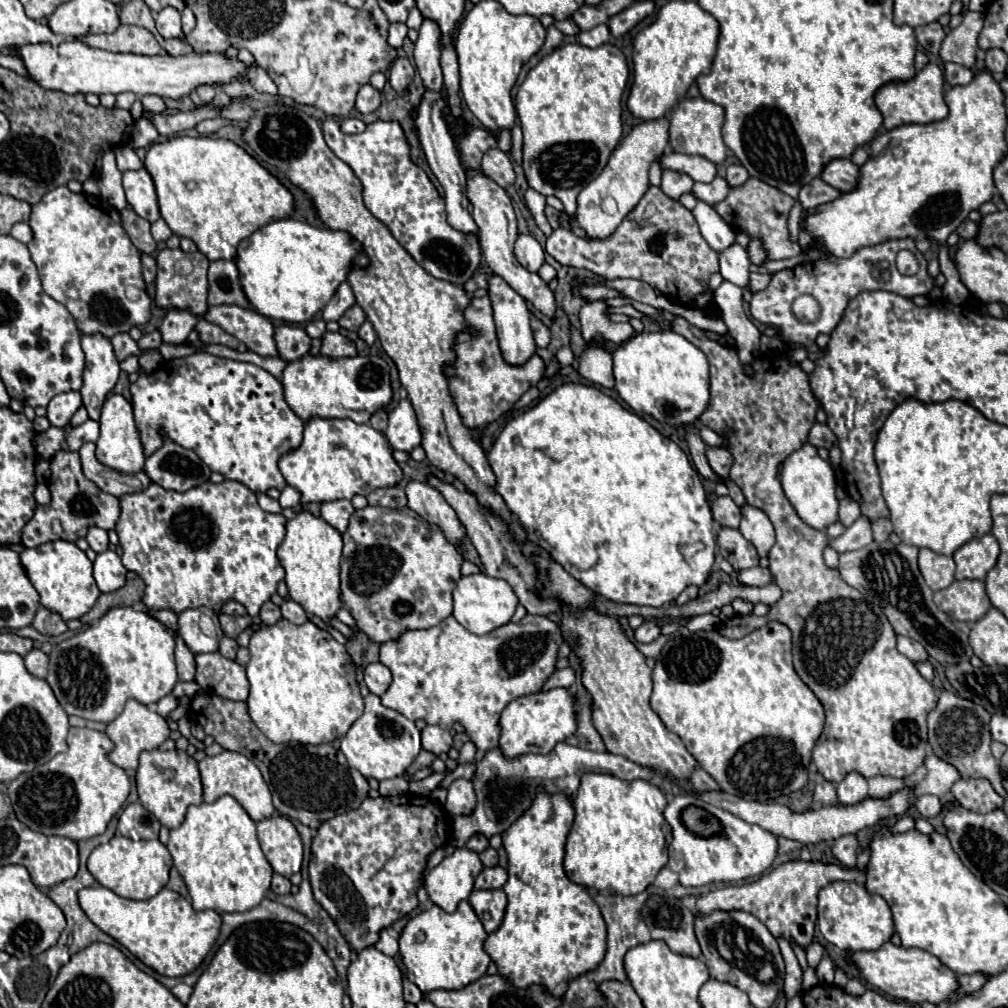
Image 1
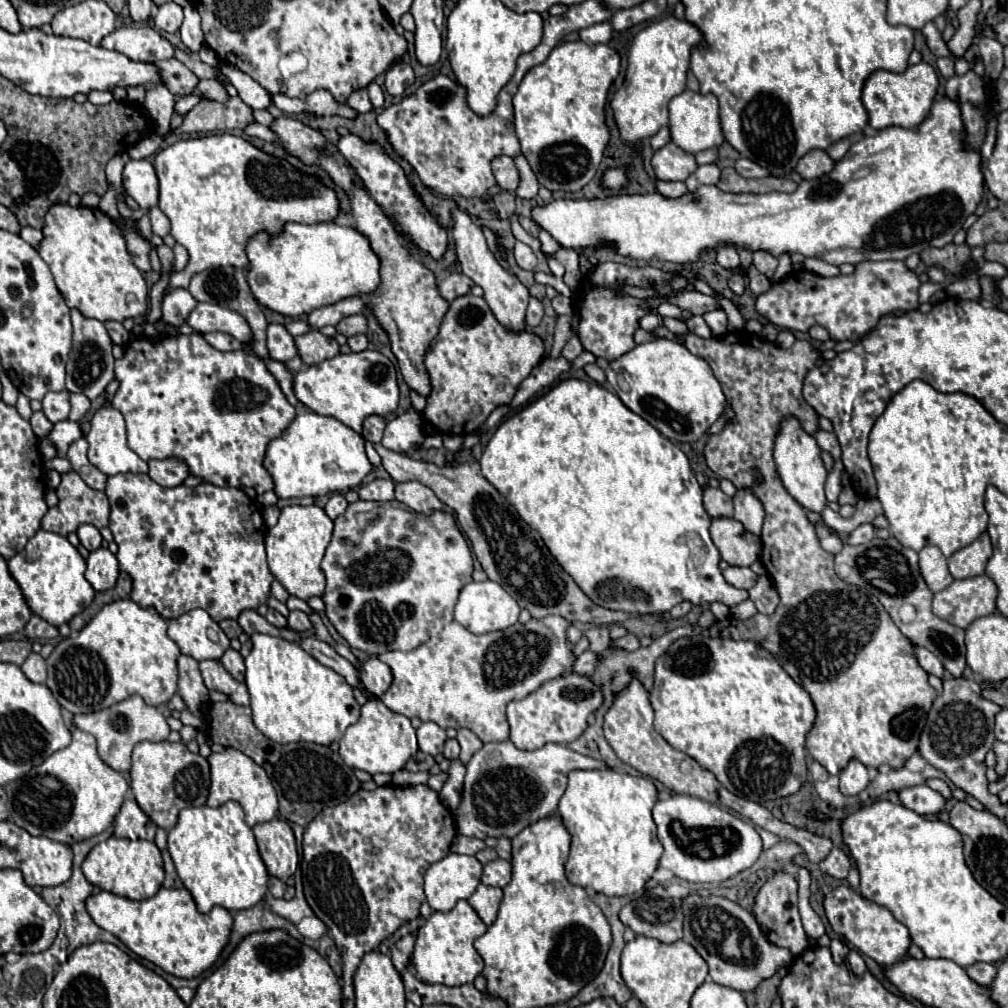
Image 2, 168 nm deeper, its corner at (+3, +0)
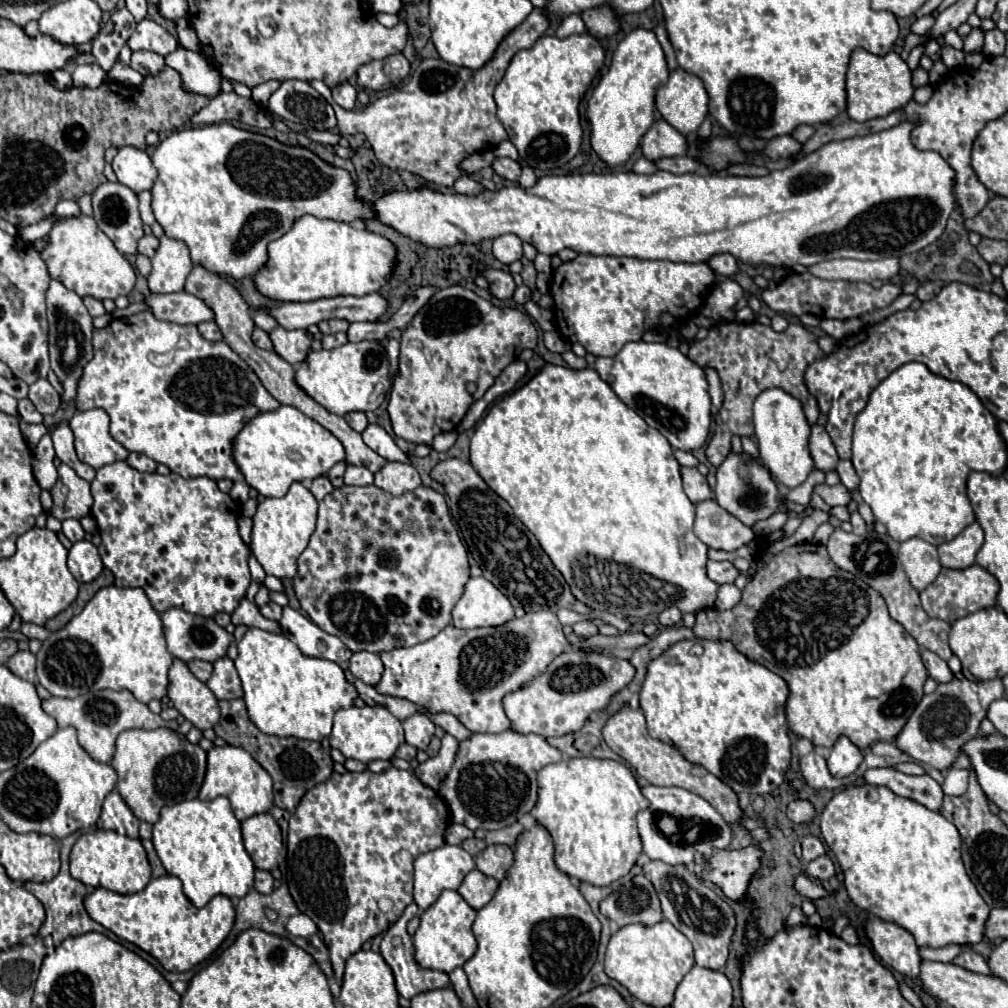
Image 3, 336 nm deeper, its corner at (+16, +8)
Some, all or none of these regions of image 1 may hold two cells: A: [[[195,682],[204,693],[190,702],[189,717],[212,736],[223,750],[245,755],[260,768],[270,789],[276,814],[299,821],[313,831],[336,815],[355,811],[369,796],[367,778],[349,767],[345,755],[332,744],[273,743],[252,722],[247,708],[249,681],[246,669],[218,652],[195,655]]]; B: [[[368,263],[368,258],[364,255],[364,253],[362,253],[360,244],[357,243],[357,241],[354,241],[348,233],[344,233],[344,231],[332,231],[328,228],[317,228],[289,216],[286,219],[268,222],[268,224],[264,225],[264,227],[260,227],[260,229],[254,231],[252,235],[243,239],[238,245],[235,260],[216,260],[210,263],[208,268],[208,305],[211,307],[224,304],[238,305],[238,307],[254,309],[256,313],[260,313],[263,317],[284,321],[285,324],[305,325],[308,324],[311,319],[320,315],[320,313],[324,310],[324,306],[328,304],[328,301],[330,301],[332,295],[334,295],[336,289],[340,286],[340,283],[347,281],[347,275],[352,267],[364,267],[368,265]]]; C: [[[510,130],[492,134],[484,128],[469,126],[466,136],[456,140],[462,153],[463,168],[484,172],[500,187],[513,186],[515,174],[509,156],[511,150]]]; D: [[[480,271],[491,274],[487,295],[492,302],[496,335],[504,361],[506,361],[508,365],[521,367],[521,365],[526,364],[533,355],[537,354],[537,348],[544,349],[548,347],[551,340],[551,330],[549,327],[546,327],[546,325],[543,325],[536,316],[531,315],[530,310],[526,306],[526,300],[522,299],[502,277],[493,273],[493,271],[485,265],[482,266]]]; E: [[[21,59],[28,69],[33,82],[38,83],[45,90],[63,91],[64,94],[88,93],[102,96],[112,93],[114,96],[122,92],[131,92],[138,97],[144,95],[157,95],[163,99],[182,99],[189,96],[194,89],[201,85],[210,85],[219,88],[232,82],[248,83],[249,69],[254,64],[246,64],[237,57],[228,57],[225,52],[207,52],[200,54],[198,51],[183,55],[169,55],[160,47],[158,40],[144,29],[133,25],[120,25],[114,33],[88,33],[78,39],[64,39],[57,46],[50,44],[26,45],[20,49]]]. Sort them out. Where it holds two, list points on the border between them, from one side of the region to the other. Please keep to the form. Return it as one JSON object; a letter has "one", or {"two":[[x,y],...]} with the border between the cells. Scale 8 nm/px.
{"A":{"two":[[204,692],[213,692],[226,698],[244,701]]},"B":{"two":[[235,260],[238,282],[251,307]]},"C":{"two":[[507,153],[500,148],[488,148],[480,159],[481,170]]},"D":{"two":[[531,315],[529,324],[533,341],[537,347]]},"E":{"two":[[78,39],[89,46],[112,52],[134,52],[147,55],[166,54]]}}

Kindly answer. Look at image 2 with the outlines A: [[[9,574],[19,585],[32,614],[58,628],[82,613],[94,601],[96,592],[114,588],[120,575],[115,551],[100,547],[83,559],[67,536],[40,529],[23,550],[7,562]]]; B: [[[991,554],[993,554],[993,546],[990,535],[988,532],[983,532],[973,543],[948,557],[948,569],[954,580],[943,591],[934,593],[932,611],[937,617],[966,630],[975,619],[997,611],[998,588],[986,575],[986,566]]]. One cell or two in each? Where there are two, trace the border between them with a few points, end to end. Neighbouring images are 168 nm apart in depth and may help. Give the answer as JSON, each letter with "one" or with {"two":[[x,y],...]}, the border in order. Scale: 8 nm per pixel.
{"A":{"two":[[86,560],[84,578],[95,592]]},"B":{"two":[[985,574],[969,577],[954,580]]}}

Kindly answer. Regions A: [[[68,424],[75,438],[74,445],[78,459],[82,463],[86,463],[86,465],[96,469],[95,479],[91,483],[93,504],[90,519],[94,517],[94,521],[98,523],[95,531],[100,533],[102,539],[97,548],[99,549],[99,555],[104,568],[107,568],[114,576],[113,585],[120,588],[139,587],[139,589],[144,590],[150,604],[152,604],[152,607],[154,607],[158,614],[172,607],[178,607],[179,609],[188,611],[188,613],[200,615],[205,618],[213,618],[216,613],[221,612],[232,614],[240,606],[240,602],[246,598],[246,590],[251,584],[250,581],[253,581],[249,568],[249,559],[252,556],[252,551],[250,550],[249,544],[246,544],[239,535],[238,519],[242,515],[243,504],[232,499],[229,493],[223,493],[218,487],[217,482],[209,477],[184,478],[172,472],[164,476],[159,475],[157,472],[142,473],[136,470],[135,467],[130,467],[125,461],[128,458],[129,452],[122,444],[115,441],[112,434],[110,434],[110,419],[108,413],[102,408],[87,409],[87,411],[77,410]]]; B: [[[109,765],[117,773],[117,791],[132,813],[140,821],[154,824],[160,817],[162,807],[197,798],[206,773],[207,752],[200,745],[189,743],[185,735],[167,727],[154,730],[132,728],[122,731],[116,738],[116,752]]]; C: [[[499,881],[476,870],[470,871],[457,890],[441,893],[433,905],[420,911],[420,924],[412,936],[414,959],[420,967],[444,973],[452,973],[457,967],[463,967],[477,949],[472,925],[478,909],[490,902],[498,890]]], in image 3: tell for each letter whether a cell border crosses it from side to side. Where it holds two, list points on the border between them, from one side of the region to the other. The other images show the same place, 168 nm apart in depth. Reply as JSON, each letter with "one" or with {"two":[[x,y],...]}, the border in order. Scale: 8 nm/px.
{"A":{"two":[[124,461],[116,460],[104,464],[96,470]]},"B":"one","C":{"two":[[457,890],[466,901],[476,911]]}}

